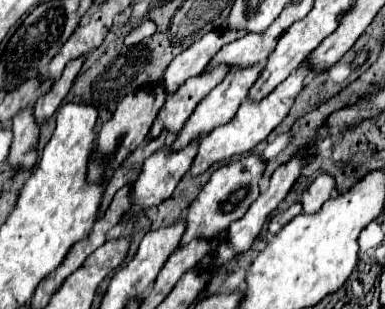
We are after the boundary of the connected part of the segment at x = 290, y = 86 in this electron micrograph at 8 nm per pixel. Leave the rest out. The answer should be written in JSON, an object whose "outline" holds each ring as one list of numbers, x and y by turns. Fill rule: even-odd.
{"outline":[[305,67,297,69,289,79,285,79,273,93,269,93,269,95,267,95,263,101,259,101,259,103,253,103,253,101,245,99,245,101,241,103,239,111,235,113,235,117,233,117,229,123,213,129,213,133,209,133,209,135,205,135,205,137,199,139,199,149,197,149,197,155,195,155,195,159,193,159,193,165,191,165,189,173,191,173,193,177,199,177,199,175,205,173,213,163,223,161,223,159,231,159,231,157,237,157,237,155,245,155,245,153,251,151,257,143,261,143,261,141,285,119,285,115,289,113,293,99,297,97,297,93,299,93,299,91,303,89,303,85,305,85,307,73,309,73,309,71,307,71]]}

